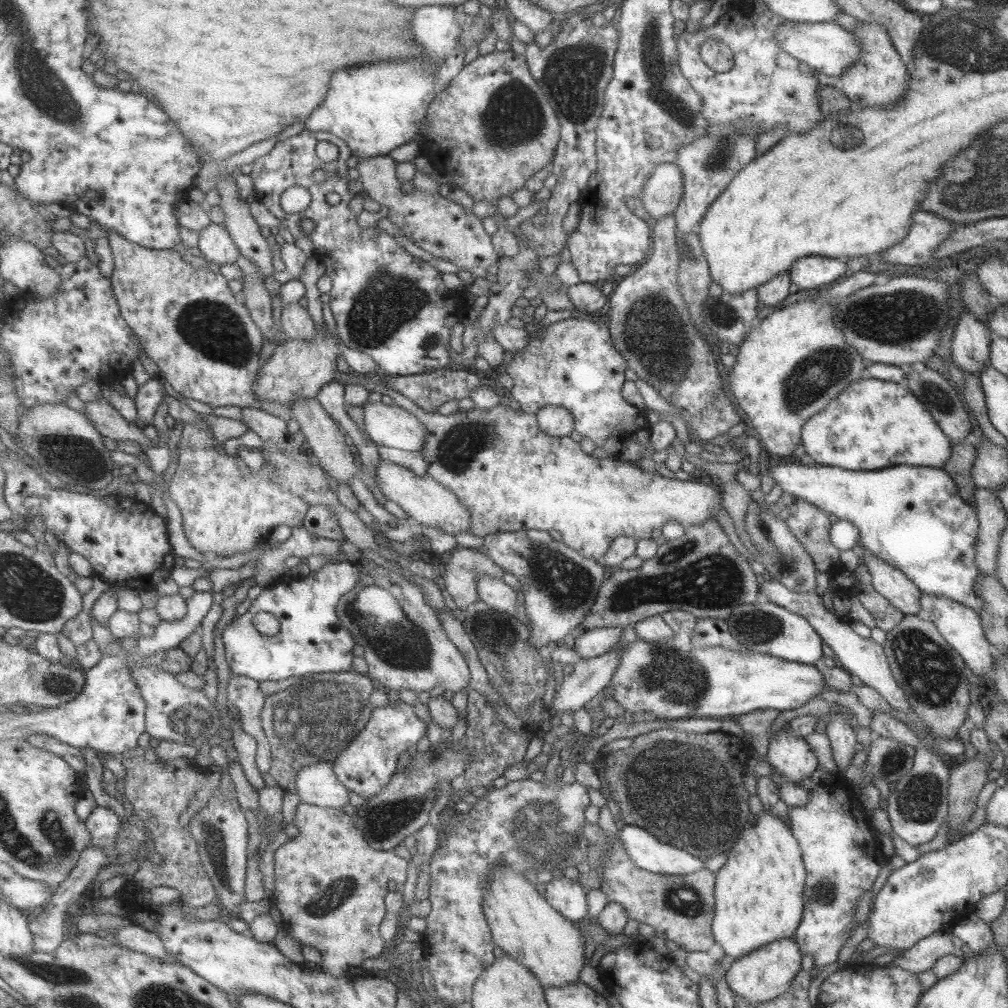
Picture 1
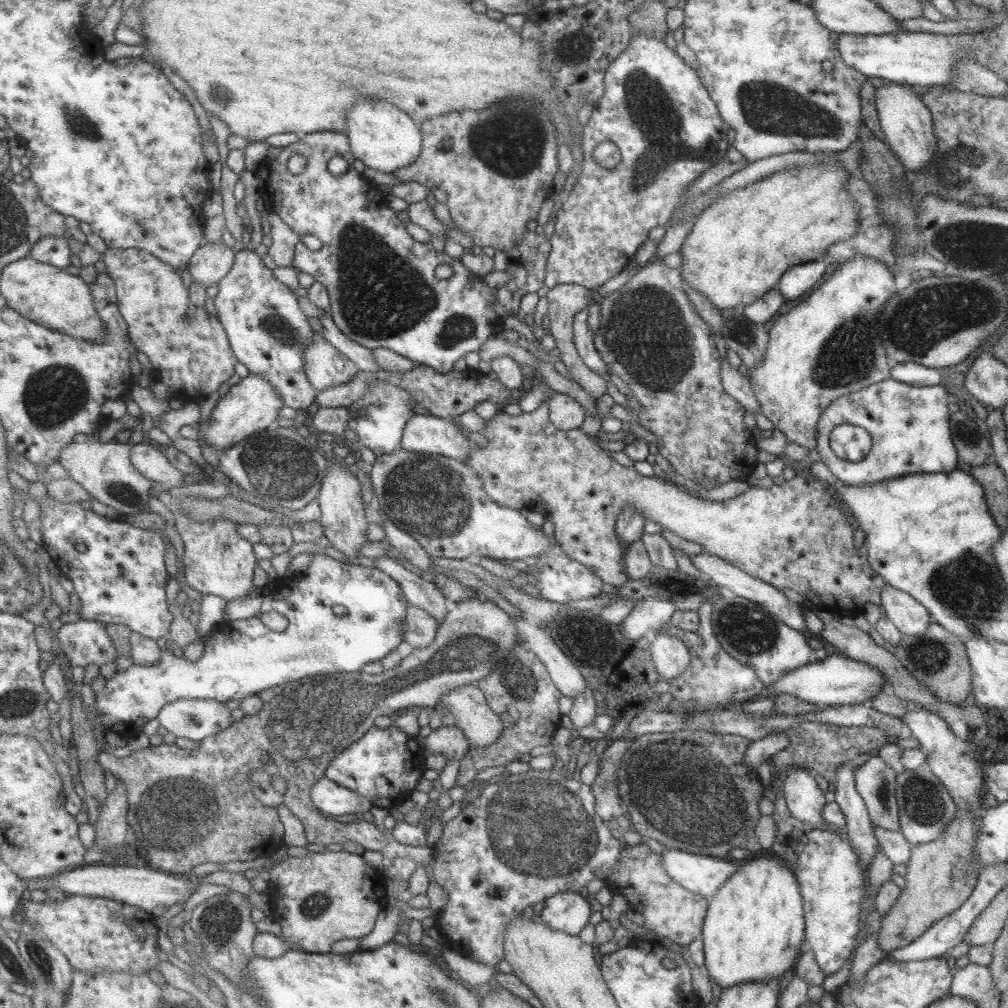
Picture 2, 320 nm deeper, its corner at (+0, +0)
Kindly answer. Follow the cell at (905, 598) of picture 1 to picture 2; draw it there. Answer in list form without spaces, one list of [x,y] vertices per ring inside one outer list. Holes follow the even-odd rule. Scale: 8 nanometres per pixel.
[[[886,583],[881,589],[881,611],[905,636],[923,636],[931,617],[919,602],[909,594]]]

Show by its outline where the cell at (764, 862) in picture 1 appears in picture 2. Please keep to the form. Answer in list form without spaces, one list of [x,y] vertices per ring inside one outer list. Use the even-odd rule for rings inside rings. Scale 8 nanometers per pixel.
[[[746,858],[737,862],[734,873],[709,898],[702,924],[704,972],[721,988],[740,982],[770,982],[791,976],[793,963],[800,955],[799,946],[804,940],[804,912],[799,885],[791,867],[778,858]]]

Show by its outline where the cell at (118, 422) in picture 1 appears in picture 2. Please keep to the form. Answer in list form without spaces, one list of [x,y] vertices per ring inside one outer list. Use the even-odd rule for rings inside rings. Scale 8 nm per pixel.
[[[137,443],[134,445],[132,450],[132,461],[133,464],[147,477],[152,481],[158,484],[158,487],[168,487],[168,488],[179,488],[179,486],[186,486],[185,478],[187,478],[186,474],[181,472],[179,468],[175,468],[169,460],[167,460],[167,456],[161,452],[161,450],[157,450],[155,446],[152,446],[151,443]]]

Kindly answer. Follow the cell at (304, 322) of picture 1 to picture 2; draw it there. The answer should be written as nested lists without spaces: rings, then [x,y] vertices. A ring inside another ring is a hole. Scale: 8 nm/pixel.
[[[317,334],[306,346],[305,352],[308,379],[312,386],[316,387],[317,392],[345,384],[358,371],[346,356],[339,354],[333,346]]]

